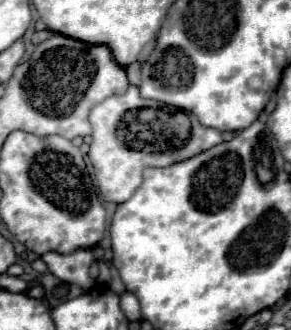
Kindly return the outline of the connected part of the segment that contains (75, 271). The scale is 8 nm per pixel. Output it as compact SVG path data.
M79 249L71 255L59 255L59 253L45 253L41 257L47 265L47 269L57 275L61 281L75 283L83 291L91 289L95 281L89 277L89 265L95 261L91 249Z

